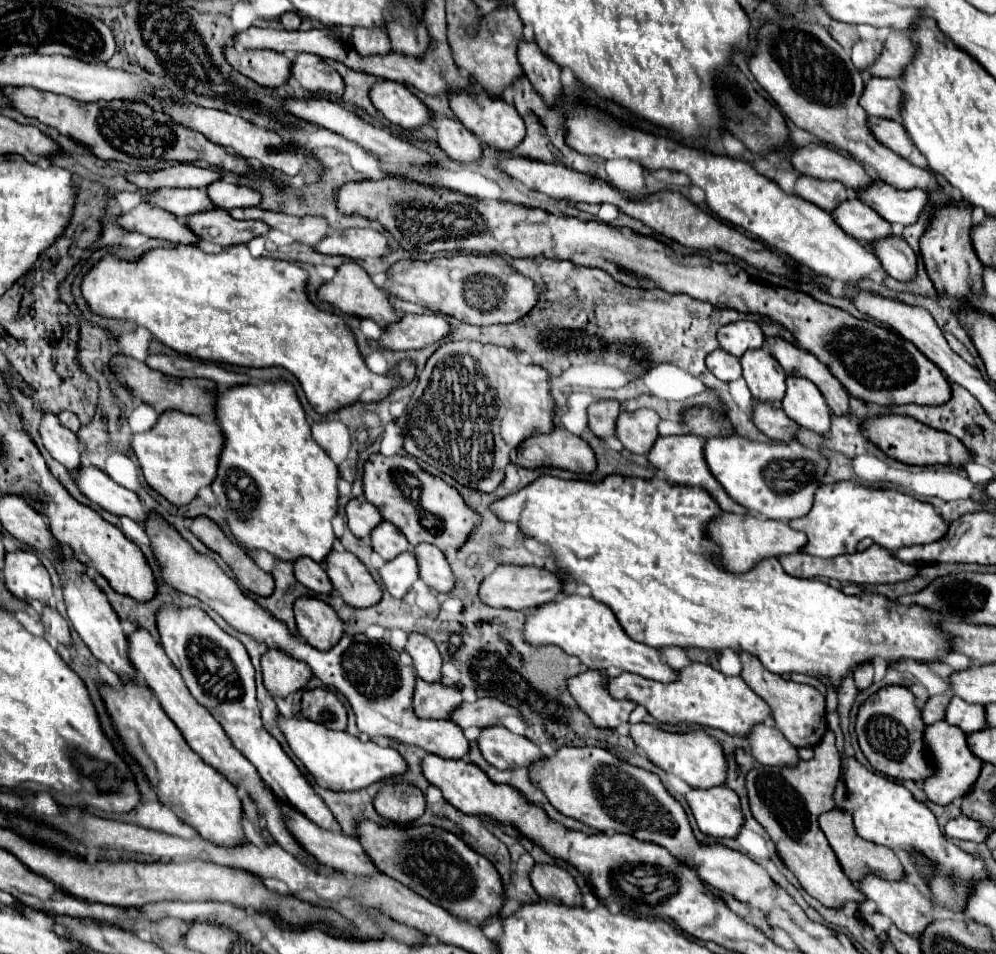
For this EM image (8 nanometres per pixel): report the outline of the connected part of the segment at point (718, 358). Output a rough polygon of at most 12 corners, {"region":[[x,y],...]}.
{"region":[[716,348],[706,366],[716,378],[732,382],[742,376],[738,358]]}

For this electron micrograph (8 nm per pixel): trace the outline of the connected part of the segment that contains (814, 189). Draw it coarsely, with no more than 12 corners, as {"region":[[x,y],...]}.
{"region":[[800,176],[796,194],[826,212],[848,200],[840,182]]}

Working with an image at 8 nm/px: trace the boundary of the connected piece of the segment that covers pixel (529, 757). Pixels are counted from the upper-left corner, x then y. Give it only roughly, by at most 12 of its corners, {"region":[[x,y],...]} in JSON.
{"region":[[504,726],[480,732],[478,746],[498,770],[532,766],[546,754]]}

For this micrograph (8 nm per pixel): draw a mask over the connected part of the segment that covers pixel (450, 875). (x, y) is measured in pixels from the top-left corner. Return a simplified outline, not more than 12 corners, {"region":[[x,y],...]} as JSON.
{"region":[[358,824],[390,878],[474,924],[500,914],[498,870],[436,826]]}

